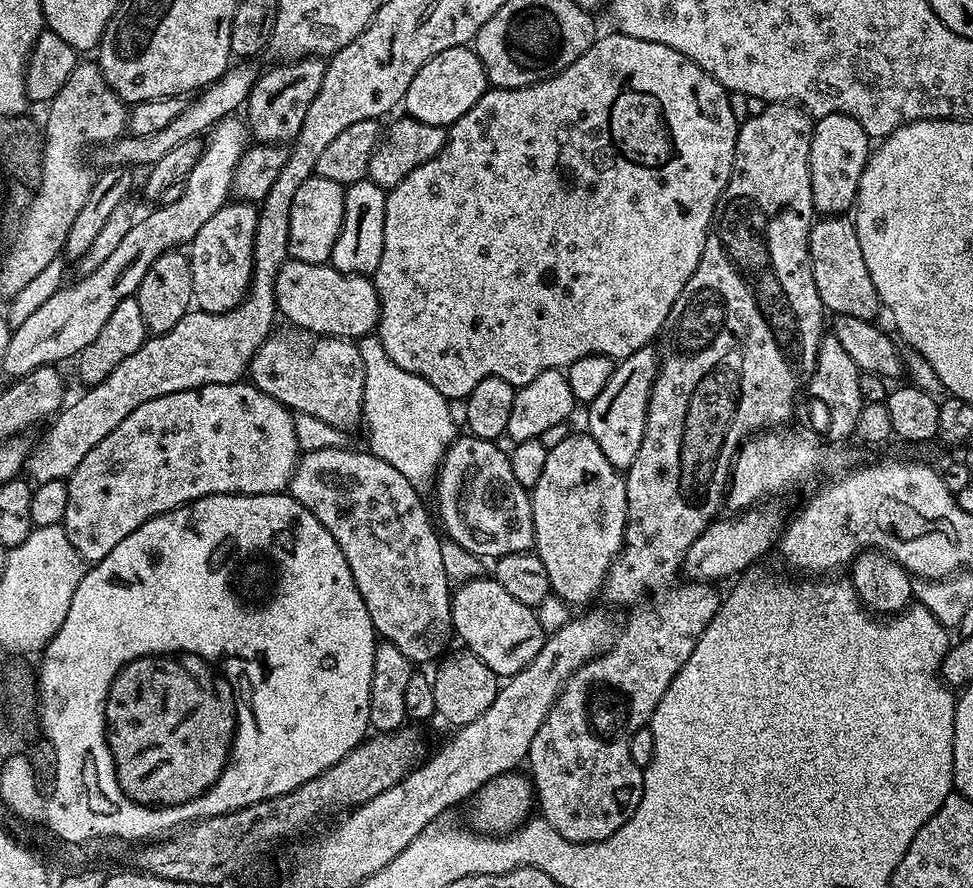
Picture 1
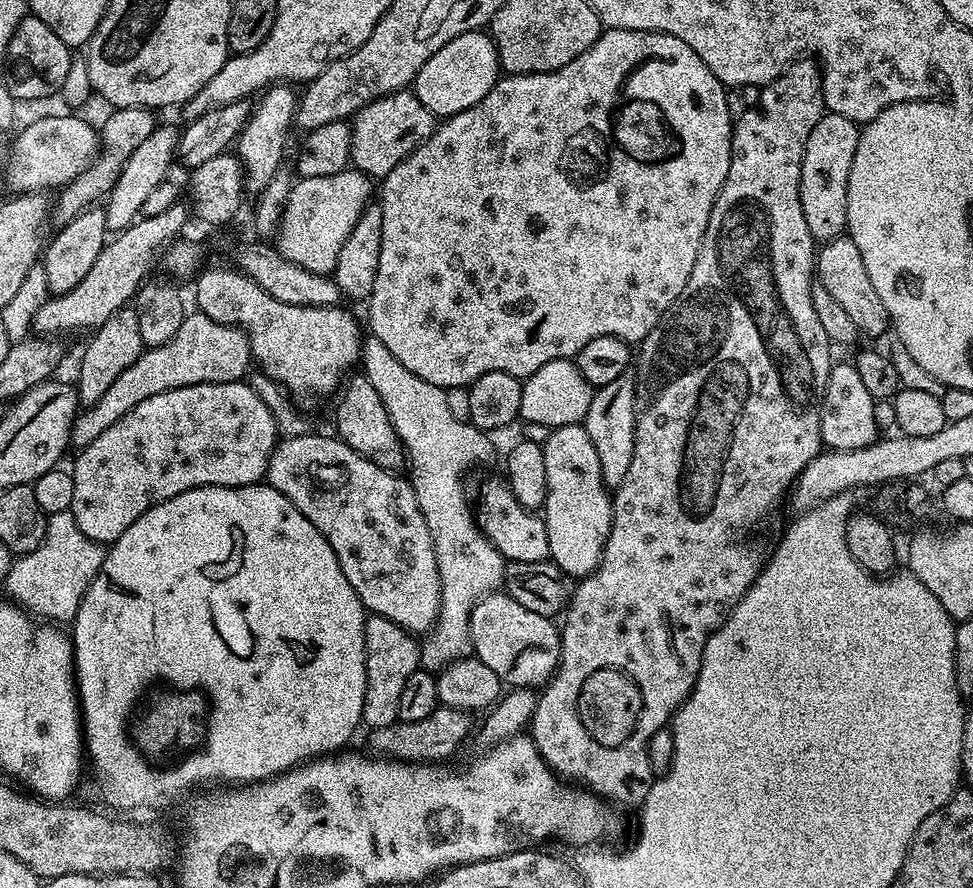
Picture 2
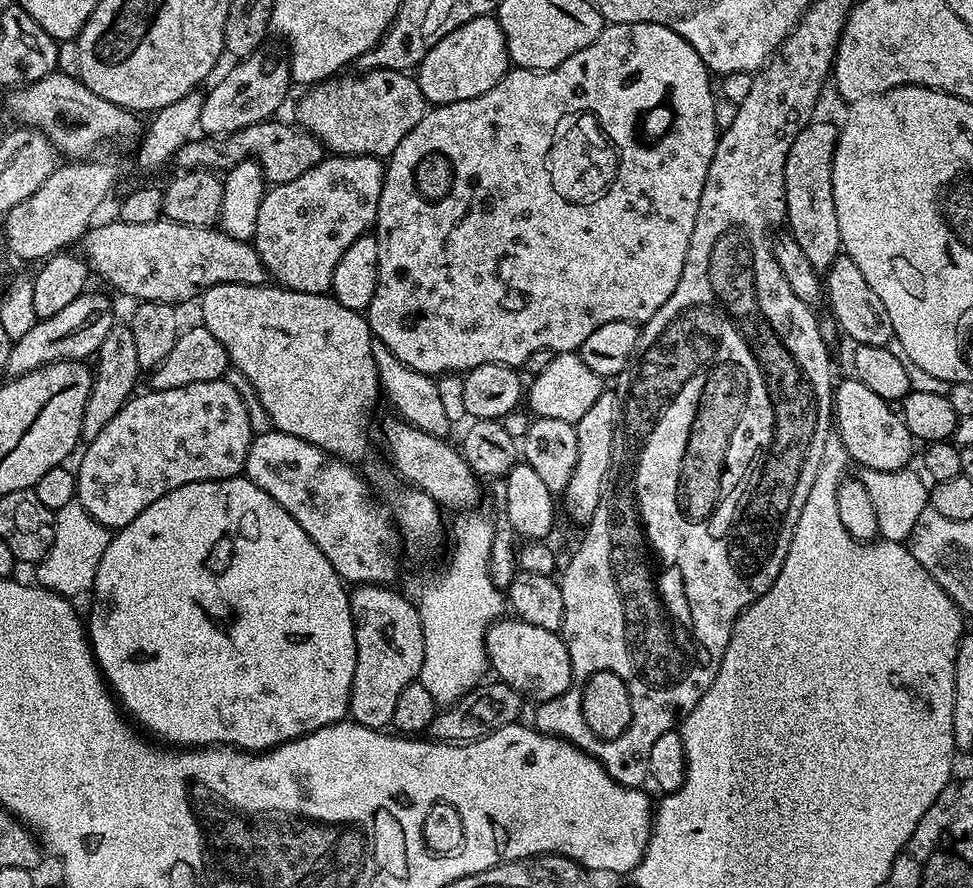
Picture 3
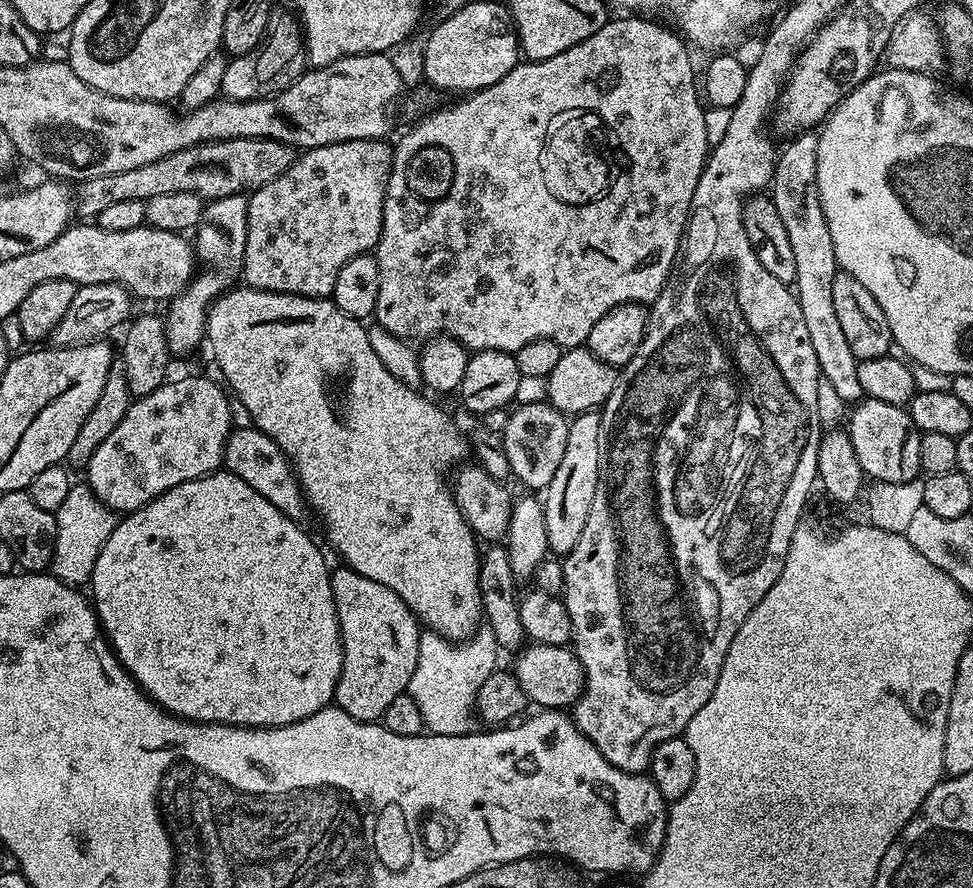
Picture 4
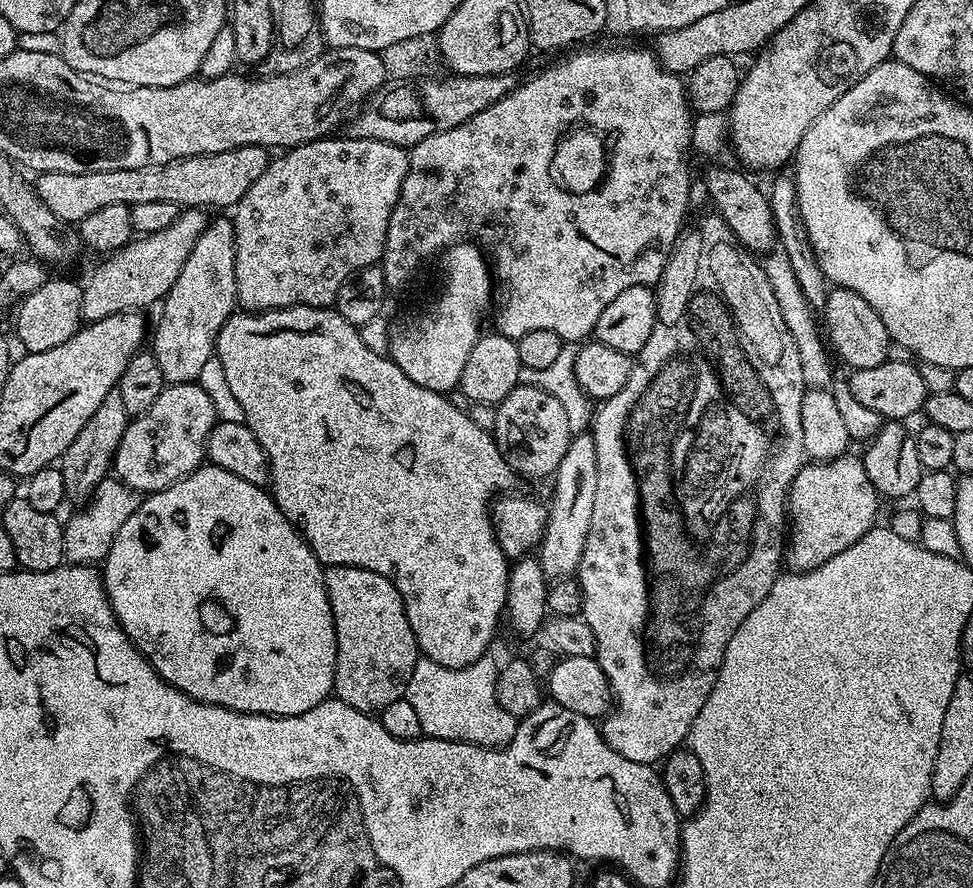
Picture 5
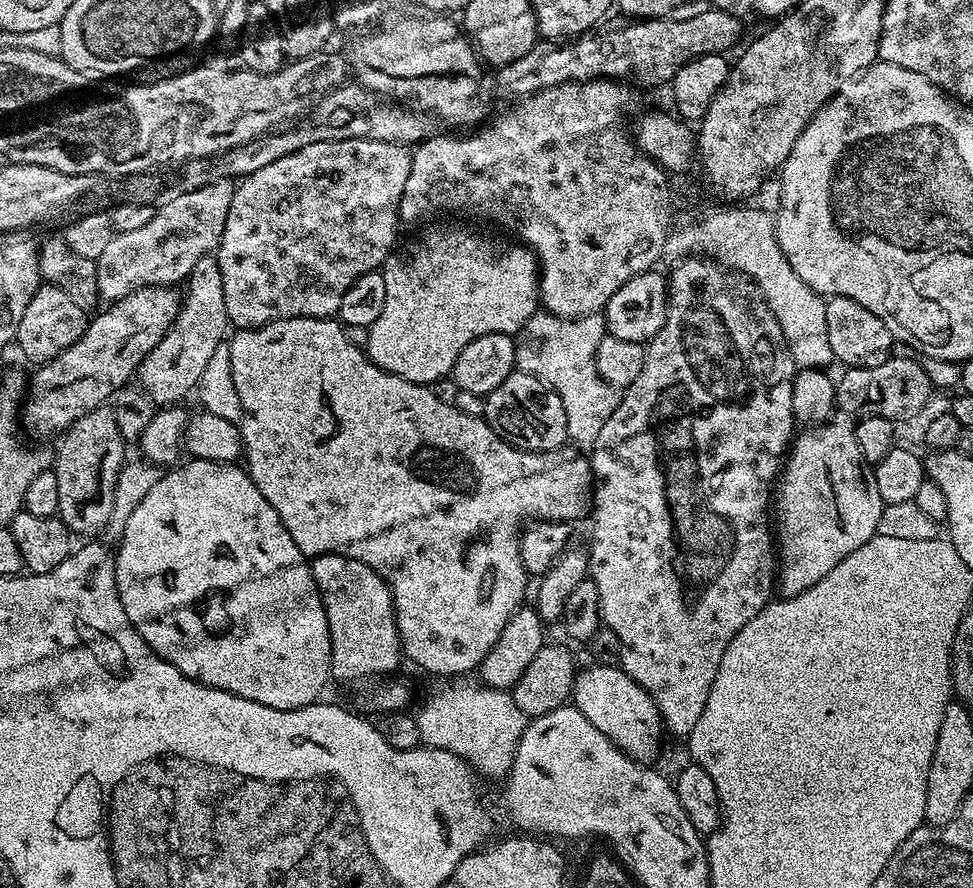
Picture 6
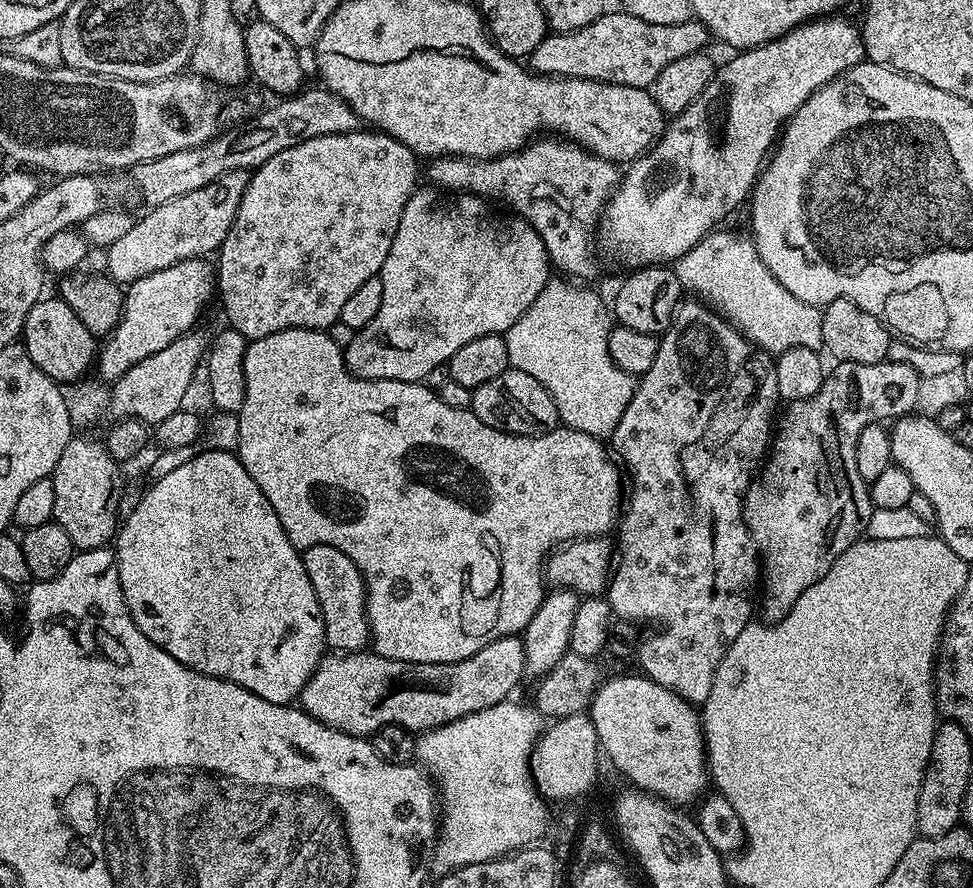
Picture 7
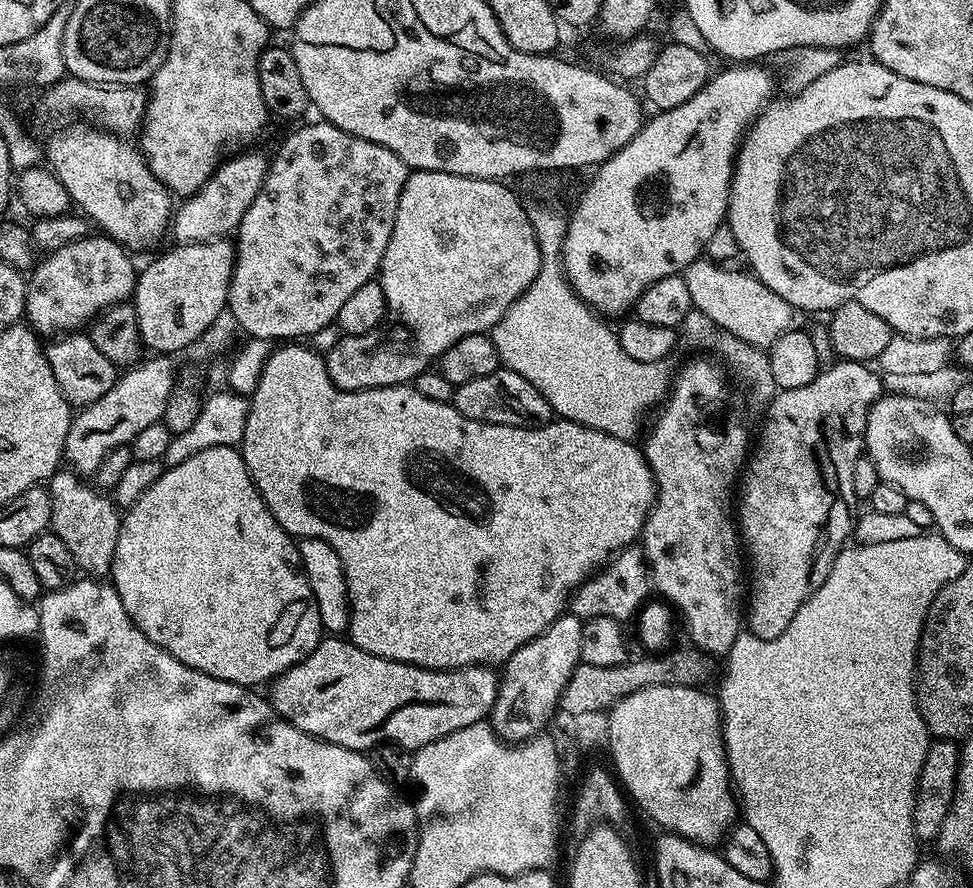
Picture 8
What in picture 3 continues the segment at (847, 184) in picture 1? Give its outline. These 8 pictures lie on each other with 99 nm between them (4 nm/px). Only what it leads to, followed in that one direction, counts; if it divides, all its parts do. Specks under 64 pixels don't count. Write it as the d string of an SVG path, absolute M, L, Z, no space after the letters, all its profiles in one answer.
M813 119L811 124L807 124L798 138L794 138L794 146L790 146L784 171L784 208L788 220L787 231L795 238L802 254L810 258L810 266L824 274L841 255L842 249L832 189L832 163L838 128L830 121L820 119Z

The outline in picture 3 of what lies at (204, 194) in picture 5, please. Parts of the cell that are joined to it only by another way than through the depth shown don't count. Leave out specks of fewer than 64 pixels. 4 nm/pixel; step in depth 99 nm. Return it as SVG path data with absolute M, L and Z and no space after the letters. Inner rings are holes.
M280 118L264 120L254 126L246 126L229 136L204 136L193 138L177 150L174 164L180 170L195 170L207 168L209 170L227 170L243 160L258 158L264 169L264 179L269 185L294 182L294 178L306 174L318 162L322 162L326 149L320 139L313 132L307 132L295 123L283 124ZM200 139L200 140L199 140ZM221 168L221 169L220 169Z

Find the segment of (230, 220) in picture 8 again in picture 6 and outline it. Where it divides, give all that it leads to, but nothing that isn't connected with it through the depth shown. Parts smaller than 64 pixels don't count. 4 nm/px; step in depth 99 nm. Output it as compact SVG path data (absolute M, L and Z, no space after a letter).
M215 180L201 188L180 190L161 208L152 213L150 222L145 222L138 230L126 230L115 233L96 261L96 281L101 301L111 302L126 298L126 294L134 294L139 288L167 288L187 281L189 274L202 262L202 258L213 255L220 245L222 230L226 230L226 214L230 214L230 202L234 202L236 184L232 180Z

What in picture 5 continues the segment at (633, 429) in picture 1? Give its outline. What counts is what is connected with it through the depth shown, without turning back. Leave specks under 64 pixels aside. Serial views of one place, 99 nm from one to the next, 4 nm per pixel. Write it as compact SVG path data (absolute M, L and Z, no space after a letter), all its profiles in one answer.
M590 434L573 435L562 462L555 470L555 480L556 485L552 488L552 504L547 505L548 521L538 545L538 559L542 566L542 574L549 582L571 577L580 567L582 550L586 550L586 534L590 534L590 514L594 514L594 490L598 490L596 451L594 438Z

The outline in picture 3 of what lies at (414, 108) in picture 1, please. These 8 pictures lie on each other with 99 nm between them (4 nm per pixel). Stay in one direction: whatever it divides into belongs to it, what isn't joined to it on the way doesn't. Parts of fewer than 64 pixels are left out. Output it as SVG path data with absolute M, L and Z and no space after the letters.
M489 14L479 16L446 34L422 58L415 77L429 105L462 102L466 98L478 98L493 88L510 70L506 38L500 29L499 19Z

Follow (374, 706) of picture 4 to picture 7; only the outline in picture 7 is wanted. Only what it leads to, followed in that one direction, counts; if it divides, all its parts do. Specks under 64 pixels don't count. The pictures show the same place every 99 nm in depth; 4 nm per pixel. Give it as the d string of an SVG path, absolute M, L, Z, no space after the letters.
M325 544L303 549L302 555L306 574L310 574L310 586L314 586L314 594L318 598L325 645L340 654L365 651L370 644L366 610L368 591L364 589L364 579L358 566L354 566L354 562L350 562L342 550Z

